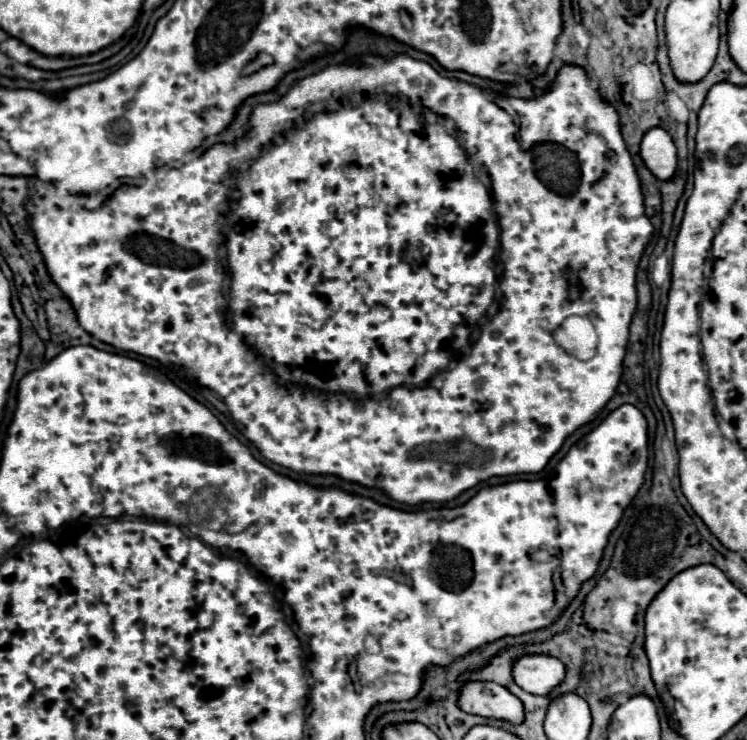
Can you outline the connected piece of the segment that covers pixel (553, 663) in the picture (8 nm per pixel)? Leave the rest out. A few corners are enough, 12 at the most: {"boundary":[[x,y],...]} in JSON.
{"boundary":[[525,654],[511,674],[525,692],[547,694],[565,678],[549,654]]}

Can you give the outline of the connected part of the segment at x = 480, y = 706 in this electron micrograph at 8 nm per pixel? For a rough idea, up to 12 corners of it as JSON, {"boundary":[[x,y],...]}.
{"boundary":[[465,682],[467,714],[523,720],[523,704],[495,682]]}

